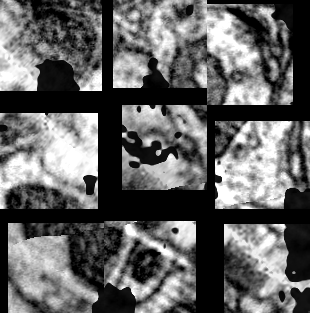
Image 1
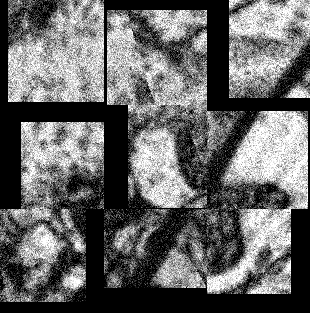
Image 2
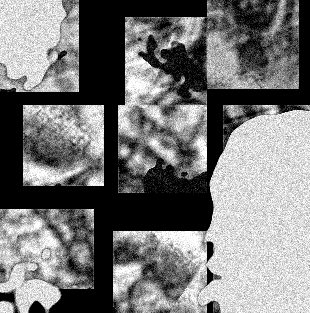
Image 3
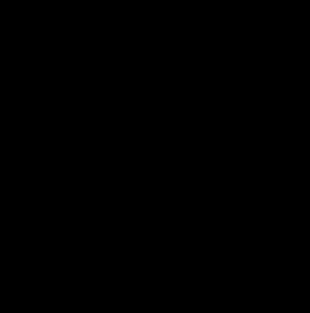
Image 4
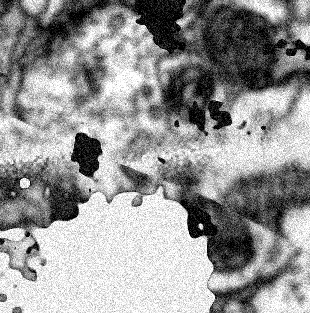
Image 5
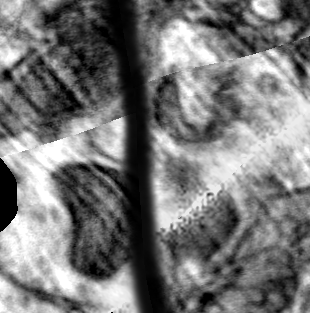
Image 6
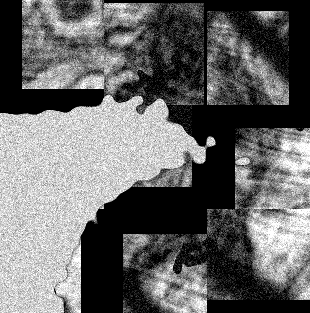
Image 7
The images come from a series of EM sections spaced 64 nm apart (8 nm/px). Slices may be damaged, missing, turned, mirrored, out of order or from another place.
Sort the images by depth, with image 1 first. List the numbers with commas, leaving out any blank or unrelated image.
1, 6, 2, 5, 7, 3

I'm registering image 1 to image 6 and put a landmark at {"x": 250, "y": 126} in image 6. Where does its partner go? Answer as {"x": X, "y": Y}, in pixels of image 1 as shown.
{"x": 244, "y": 132}

